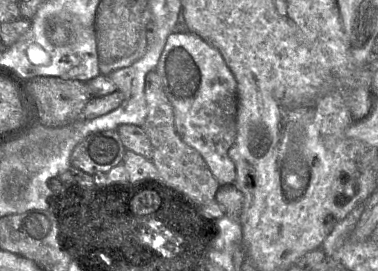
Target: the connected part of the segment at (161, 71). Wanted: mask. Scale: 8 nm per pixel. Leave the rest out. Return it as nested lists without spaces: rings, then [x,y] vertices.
[[[176,31],[168,36],[155,70],[172,105],[175,130],[180,139],[202,156],[220,186],[233,184],[236,168],[228,150],[236,138],[237,82],[220,51],[189,31]]]

